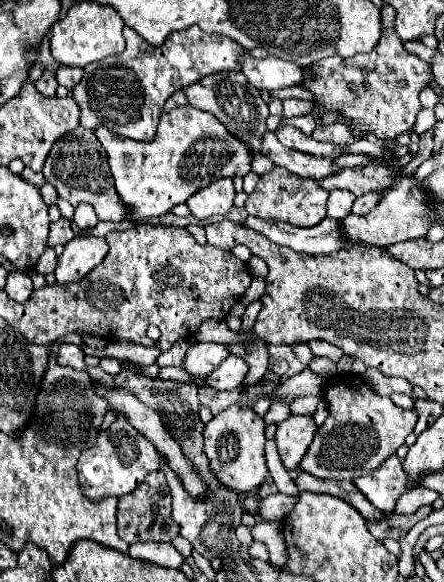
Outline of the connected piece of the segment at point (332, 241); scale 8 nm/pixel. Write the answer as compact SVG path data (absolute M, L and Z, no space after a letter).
M248 216L244 224L264 234L270 242L288 246L300 254L330 254L338 252L338 248L354 248L350 240L342 240L342 226L330 218L324 218L310 228L300 228L280 220L262 220L256 216Z

